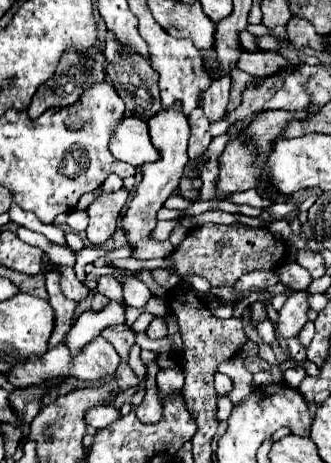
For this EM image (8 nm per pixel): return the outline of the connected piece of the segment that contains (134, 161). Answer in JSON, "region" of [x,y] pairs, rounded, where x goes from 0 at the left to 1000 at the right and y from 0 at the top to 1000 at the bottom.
{"region":[[[378,246],[372,263],[360,263],[360,272],[341,281],[329,324],[353,346],[372,346],[408,363],[480,341],[480,328],[450,302],[444,263],[396,246]]]}

